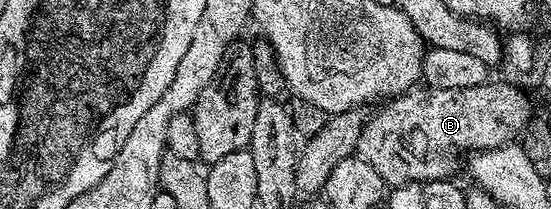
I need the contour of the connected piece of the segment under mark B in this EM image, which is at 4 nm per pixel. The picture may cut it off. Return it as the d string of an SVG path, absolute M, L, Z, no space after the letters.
M505 83L456 91L415 87L383 104L383 109L367 120L358 140L357 156L376 167L390 187L449 178L454 169L450 162L453 157L498 149L521 134L532 119L528 93L525 88Z

